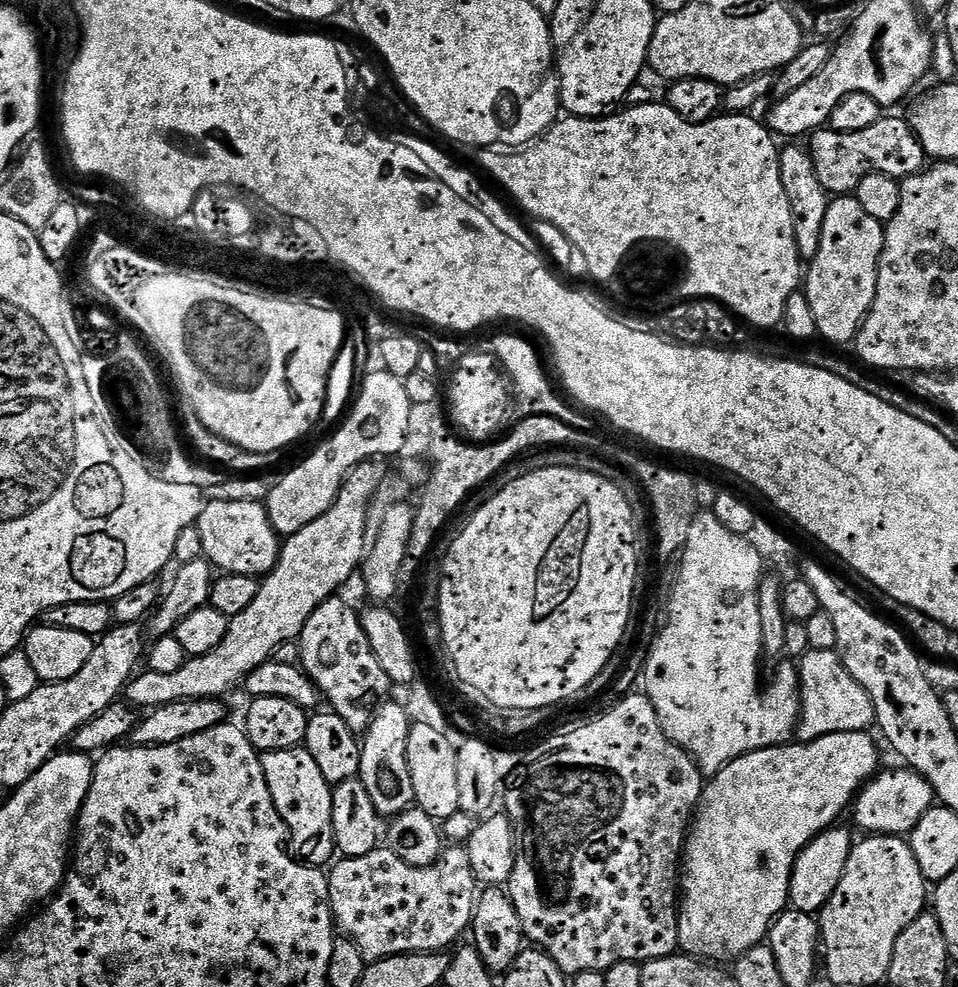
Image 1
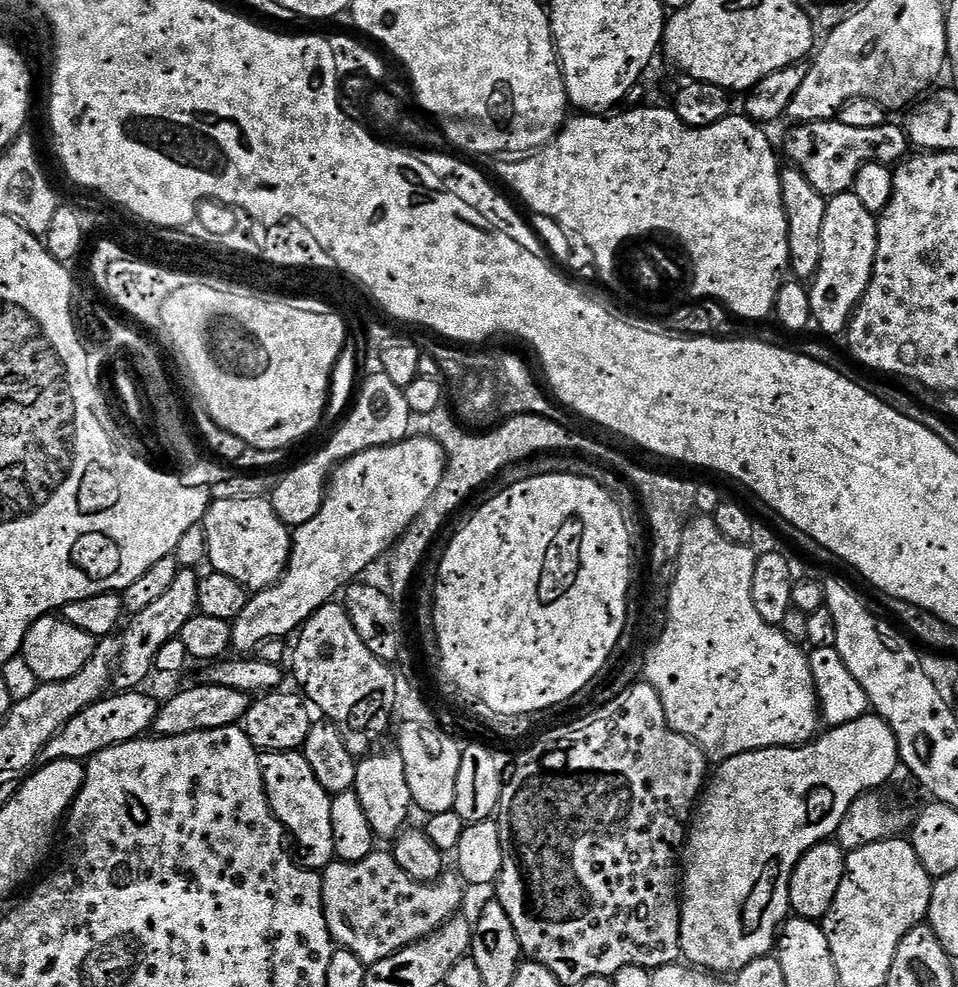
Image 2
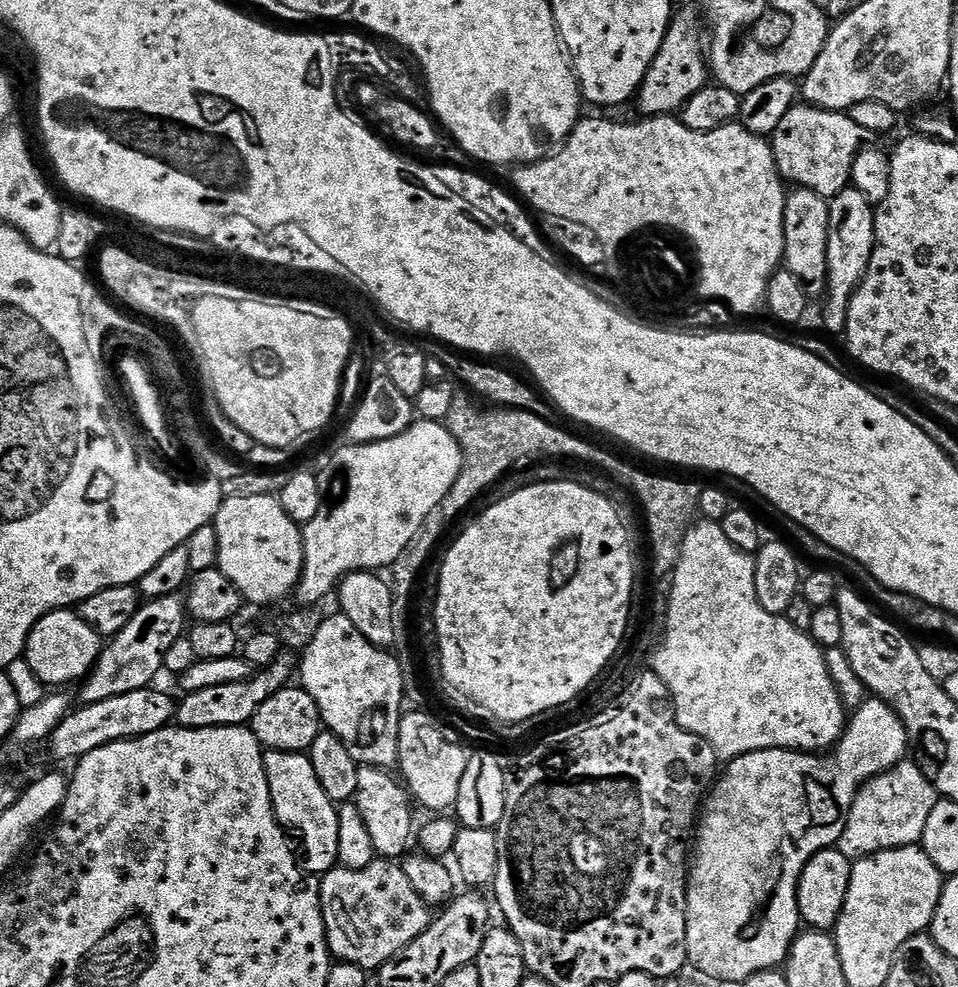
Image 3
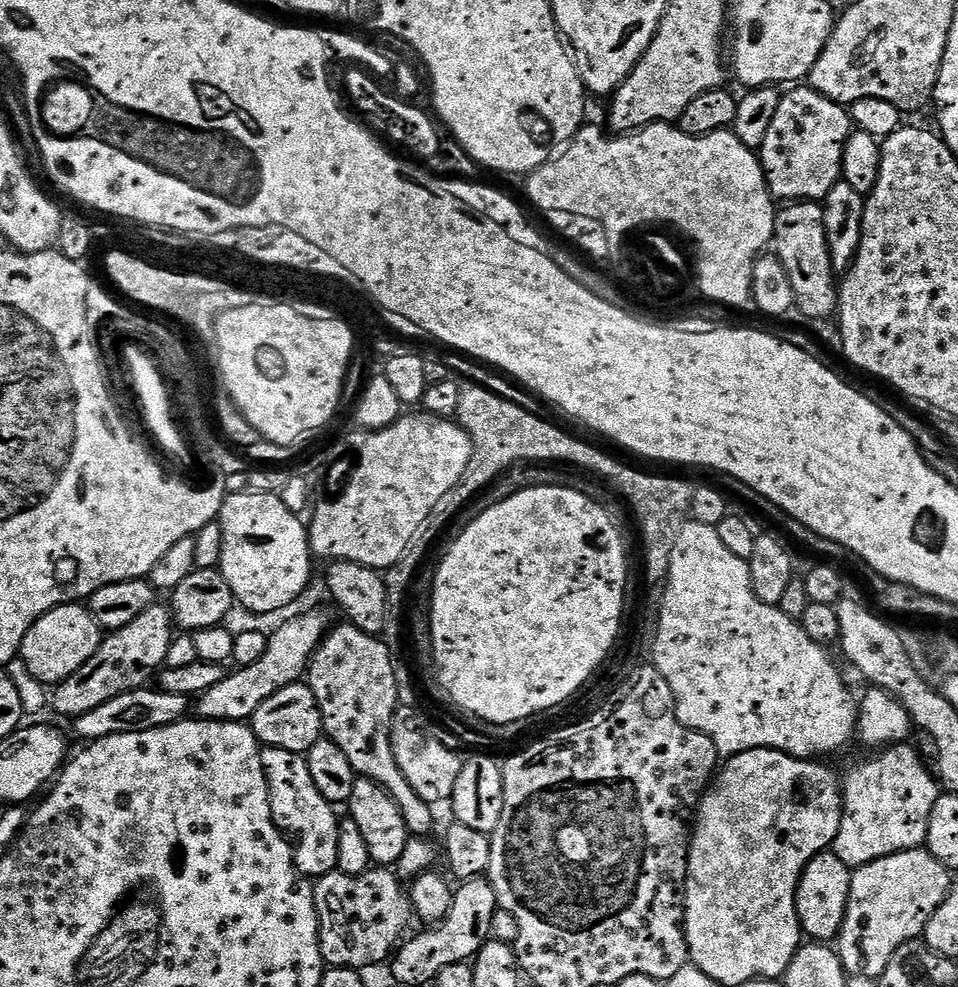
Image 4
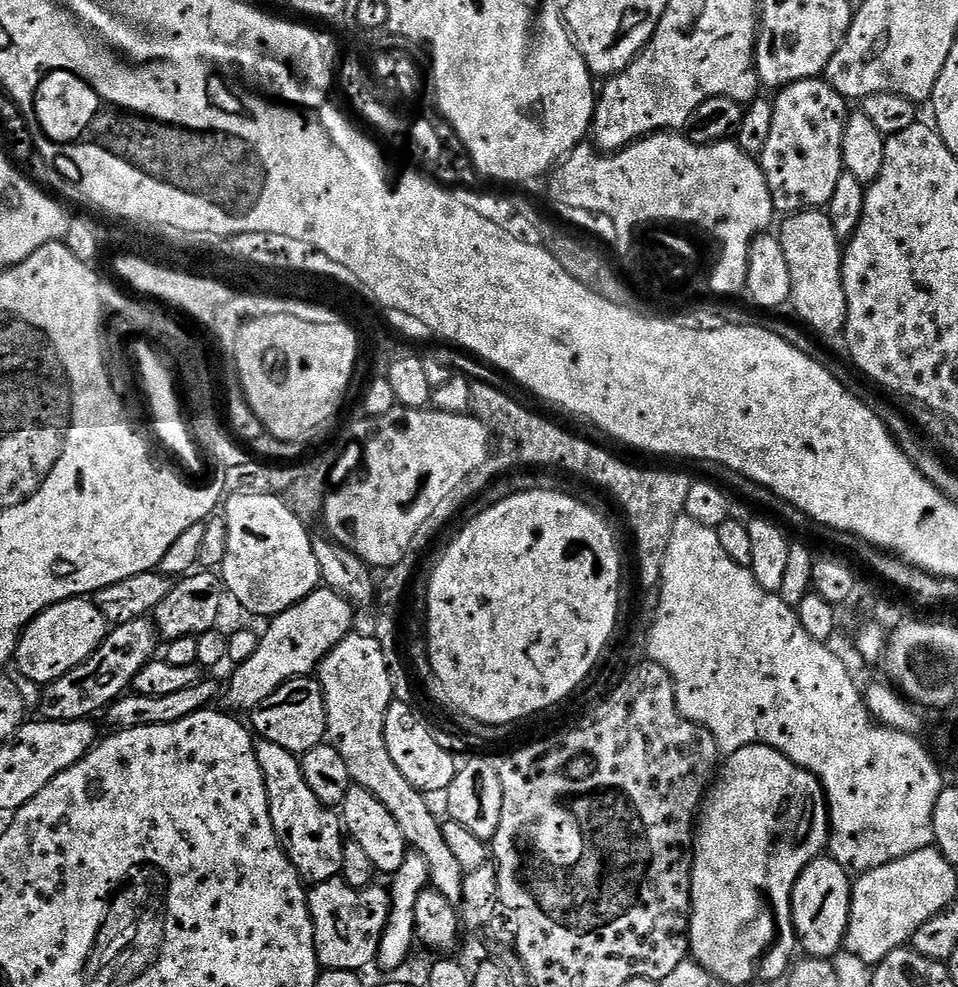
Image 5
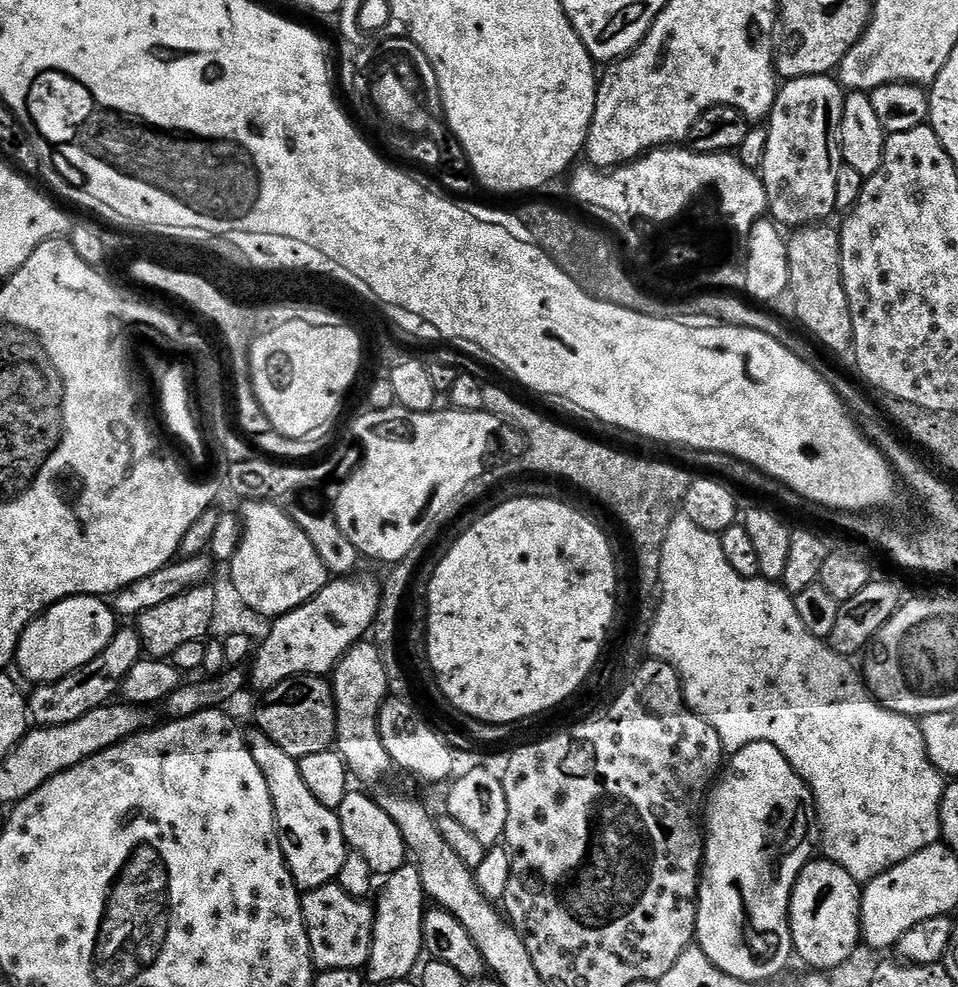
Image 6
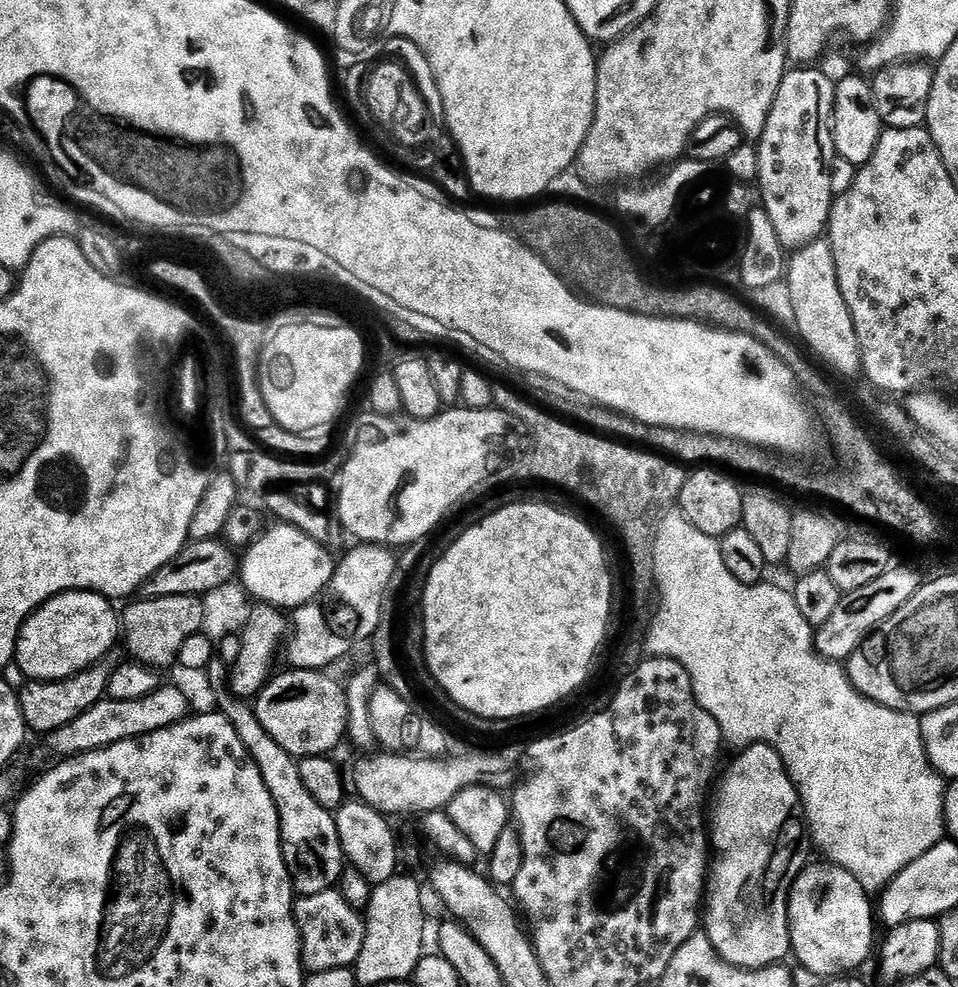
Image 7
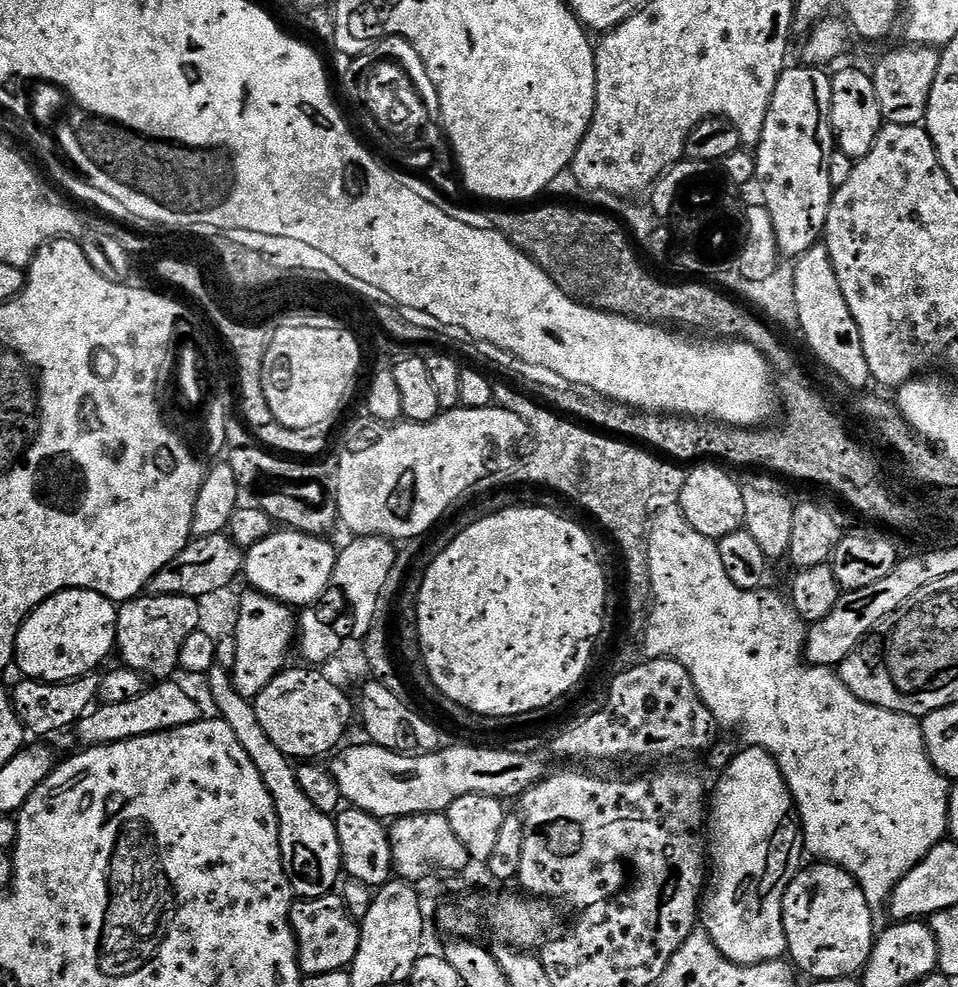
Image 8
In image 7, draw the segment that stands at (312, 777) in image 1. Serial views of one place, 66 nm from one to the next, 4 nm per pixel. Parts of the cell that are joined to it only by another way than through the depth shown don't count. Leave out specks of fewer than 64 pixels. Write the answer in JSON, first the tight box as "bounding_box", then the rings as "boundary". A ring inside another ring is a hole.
{"bounding_box":[220,694,345,896],"boundary":[[[225,694],[220,700],[222,715],[238,730],[238,738],[242,738],[242,746],[248,751],[249,760],[253,760],[262,774],[262,782],[266,782],[266,790],[270,790],[270,798],[274,798],[274,806],[280,819],[280,841],[284,851],[284,861],[288,873],[292,875],[292,887],[300,896],[322,894],[322,890],[336,888],[340,875],[345,870],[344,851],[338,838],[338,826],[335,815],[327,812],[306,790],[302,782],[302,774],[297,757],[292,756],[266,730],[262,722],[254,719],[254,712],[247,703],[241,702],[231,694]]]}

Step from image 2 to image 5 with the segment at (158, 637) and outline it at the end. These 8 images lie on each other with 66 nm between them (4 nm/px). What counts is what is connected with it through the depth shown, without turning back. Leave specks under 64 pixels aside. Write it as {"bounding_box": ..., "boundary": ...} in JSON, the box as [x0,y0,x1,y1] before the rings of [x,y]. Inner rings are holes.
{"bounding_box":[39,617,157,722],"boundary":[[[149,617],[134,618],[134,622],[115,625],[90,659],[62,674],[62,678],[43,685],[39,715],[45,720],[70,722],[95,717],[95,712],[103,713],[108,705],[131,689],[138,670],[157,659],[156,640],[156,625]]]}

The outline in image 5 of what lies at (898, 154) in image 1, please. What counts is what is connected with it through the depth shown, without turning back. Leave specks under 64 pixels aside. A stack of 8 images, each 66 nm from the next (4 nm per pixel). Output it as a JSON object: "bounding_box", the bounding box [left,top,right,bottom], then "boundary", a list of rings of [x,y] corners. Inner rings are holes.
{"bounding_box":[758,78,850,214],"boundary":[[[823,78],[788,84],[775,96],[770,138],[758,163],[770,186],[776,211],[791,214],[823,209],[834,198],[838,178],[844,171],[842,138],[850,115],[849,105]]]}

